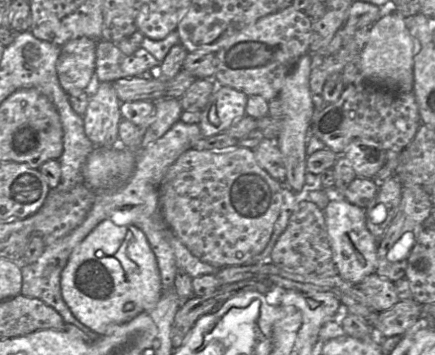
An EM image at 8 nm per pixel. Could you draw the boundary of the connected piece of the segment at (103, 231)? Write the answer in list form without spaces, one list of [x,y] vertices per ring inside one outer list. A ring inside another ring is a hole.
[[[111,220],[99,223],[72,251],[61,273],[61,293],[72,314],[100,336],[110,325],[129,322],[158,303],[163,287],[155,255],[145,234],[134,225],[117,225]]]

